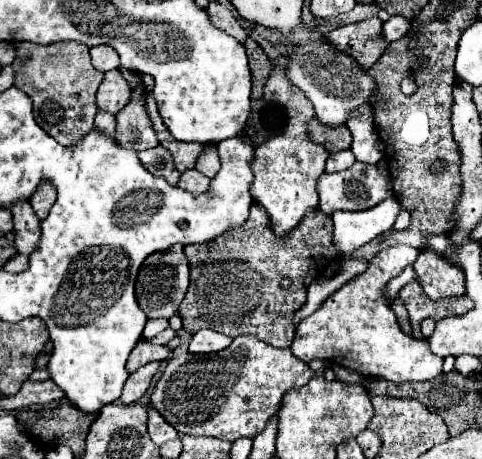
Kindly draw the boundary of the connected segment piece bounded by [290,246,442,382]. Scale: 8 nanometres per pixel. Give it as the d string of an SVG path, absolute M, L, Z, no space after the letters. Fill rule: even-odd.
M390 246L376 254L364 274L330 294L314 314L300 320L294 344L290 346L294 356L306 364L314 358L330 360L364 376L376 376L390 382L436 378L442 372L442 358L430 352L426 340L418 340L400 330L386 294L388 282L406 266L412 266L416 256L418 250L410 246Z

